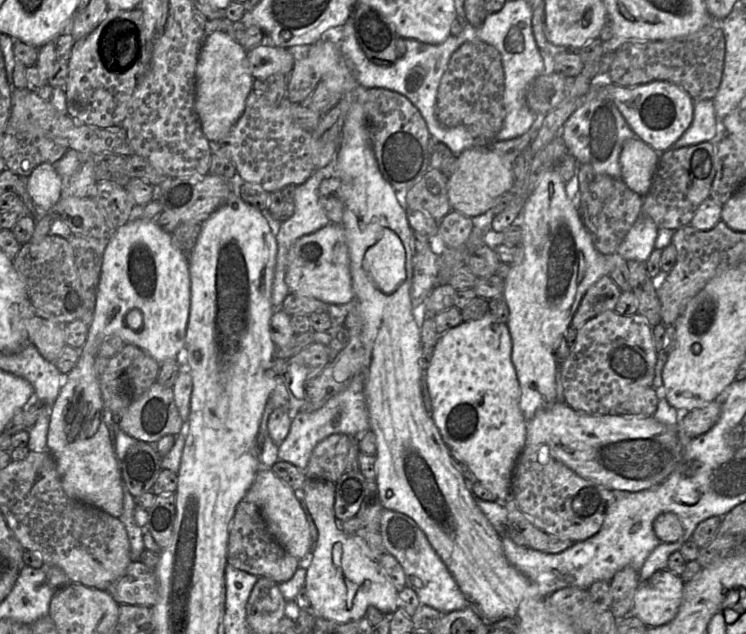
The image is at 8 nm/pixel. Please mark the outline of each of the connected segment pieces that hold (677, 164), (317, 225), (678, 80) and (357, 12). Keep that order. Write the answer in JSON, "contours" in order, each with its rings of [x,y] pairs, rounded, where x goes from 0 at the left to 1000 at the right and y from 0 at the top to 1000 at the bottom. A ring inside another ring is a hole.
{"contours":[[[[942,224],[882,241],[883,254],[873,295],[862,309],[861,334],[873,344],[882,360],[906,363],[924,355],[937,323],[952,311],[960,274],[958,226]]],[[[446,254],[436,265],[425,267],[405,290],[397,293],[394,309],[394,336],[383,349],[369,355],[369,374],[371,380],[371,405],[365,451],[365,481],[367,491],[377,486],[378,478],[387,462],[386,451],[382,445],[383,424],[386,416],[386,399],[395,382],[408,371],[417,369],[436,358],[442,352],[434,328],[428,317],[426,298],[430,285],[436,281],[448,278]]],[[[956,32],[928,55],[889,65],[842,65],[823,84],[816,128],[832,137],[894,128],[912,136],[930,159],[957,156],[972,99],[973,65],[965,33]]],[[[477,8],[472,19],[479,63],[491,88],[504,103],[520,106],[532,90],[534,55],[528,39],[504,14]]]]}

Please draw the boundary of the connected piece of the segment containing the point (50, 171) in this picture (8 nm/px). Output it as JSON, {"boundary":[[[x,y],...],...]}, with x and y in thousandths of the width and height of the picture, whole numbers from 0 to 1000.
{"boundary":[[[58,257],[34,281],[36,301],[55,336],[63,336],[83,309],[83,281],[74,260]]]}

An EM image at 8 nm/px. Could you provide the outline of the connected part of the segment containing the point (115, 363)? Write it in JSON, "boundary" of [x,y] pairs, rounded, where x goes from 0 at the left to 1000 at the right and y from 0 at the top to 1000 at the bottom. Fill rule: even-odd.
{"boundary":[[[168,543],[165,550],[146,565],[137,591],[133,593],[133,610],[137,625],[138,645],[149,651],[157,667],[165,648],[188,628],[210,603],[214,573],[186,547]]]}

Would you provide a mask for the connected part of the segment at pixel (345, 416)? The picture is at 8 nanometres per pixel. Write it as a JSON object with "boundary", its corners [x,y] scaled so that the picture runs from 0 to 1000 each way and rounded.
{"boundary":[[[488,587],[476,591],[460,617],[444,626],[429,645],[420,650],[402,650],[394,656],[385,689],[373,703],[374,726],[390,730],[409,746],[421,707],[440,688],[458,683],[469,689],[483,689],[496,678],[488,621],[489,599]]]}

